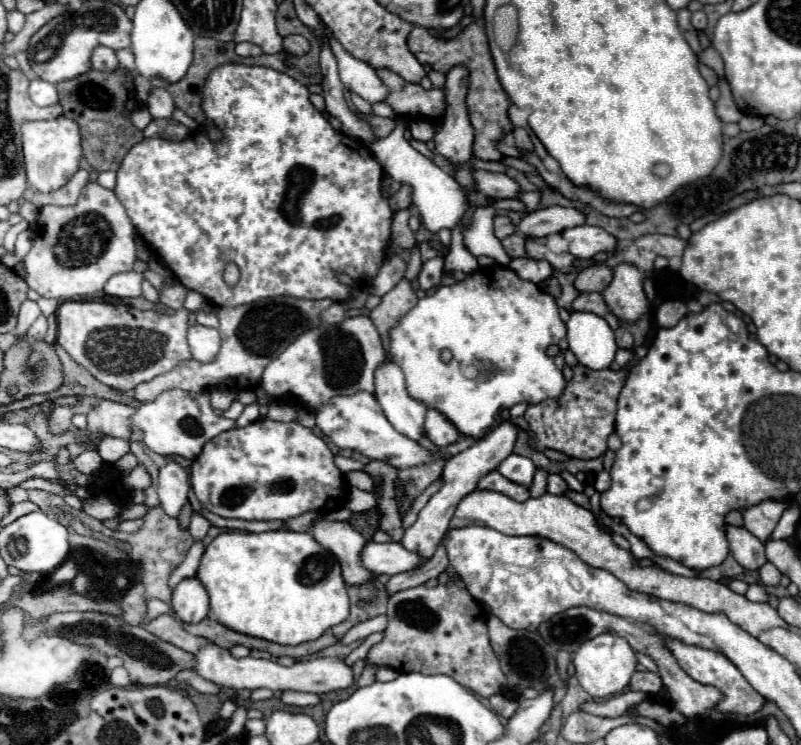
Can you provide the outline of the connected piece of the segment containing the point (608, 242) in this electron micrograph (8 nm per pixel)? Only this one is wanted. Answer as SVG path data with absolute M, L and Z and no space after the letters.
M580 225L580 227L572 227L572 229L564 229L562 237L570 245L568 251L574 257L582 257L582 259L590 259L600 251L612 253L616 247L616 239L610 233L606 233L600 227L592 227L592 225Z

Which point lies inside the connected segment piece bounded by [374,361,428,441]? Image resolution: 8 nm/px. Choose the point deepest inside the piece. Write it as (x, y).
(406, 414)

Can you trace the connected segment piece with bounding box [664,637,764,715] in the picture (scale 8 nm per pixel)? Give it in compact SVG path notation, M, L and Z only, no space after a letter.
M664 637L666 639L666 645L672 649L674 657L678 659L680 667L698 683L702 685L712 685L716 689L720 689L724 693L724 701L720 701L718 705L724 705L724 707L732 707L730 711L734 713L744 713L744 715L752 715L756 713L762 705L764 705L764 697L752 689L752 685L742 677L742 673L736 669L736 665L724 657L722 653L718 651L710 651L710 649L702 649L702 647L688 647L676 639L670 639L670 637Z

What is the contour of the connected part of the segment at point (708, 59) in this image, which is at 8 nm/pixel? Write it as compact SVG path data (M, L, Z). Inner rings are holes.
M712 47L708 51L702 51L702 61L708 63L720 77L724 77L724 61L720 59L720 55Z

